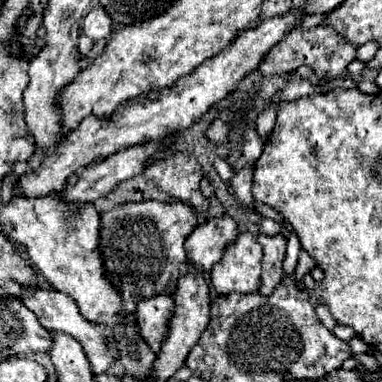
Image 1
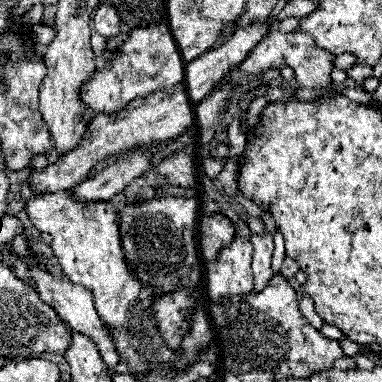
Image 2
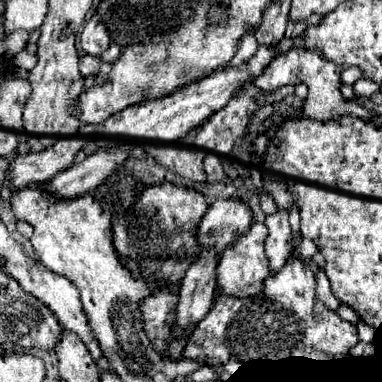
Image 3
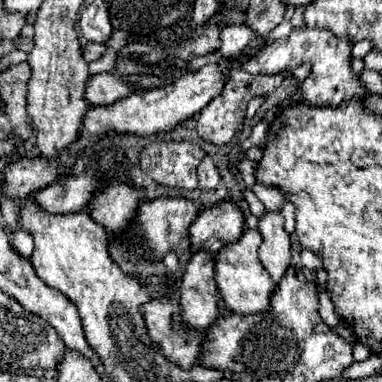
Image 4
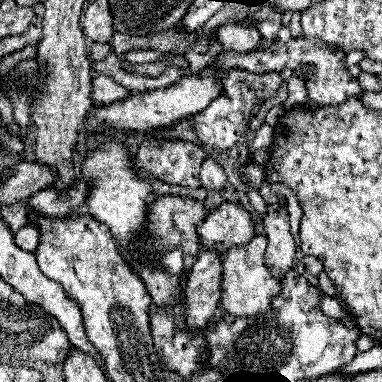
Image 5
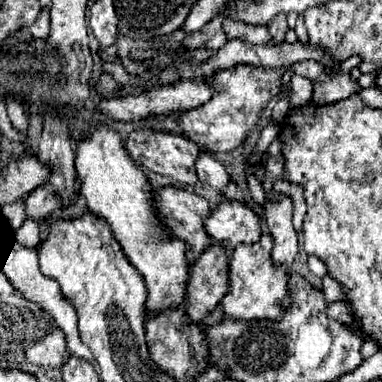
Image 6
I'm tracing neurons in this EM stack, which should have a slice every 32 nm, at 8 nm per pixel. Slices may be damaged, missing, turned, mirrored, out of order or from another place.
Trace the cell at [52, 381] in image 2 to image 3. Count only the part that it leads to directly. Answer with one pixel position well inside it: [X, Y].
[24, 374]

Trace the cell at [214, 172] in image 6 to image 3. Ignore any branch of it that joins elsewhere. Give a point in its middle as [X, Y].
[215, 172]

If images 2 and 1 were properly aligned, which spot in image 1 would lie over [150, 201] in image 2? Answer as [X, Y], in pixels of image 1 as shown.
[137, 204]

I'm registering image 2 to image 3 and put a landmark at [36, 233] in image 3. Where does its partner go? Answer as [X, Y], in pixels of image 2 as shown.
[56, 242]

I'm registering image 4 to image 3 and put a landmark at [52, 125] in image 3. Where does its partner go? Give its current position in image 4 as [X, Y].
[55, 108]

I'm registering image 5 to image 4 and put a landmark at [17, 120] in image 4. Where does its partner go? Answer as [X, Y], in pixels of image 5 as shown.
[18, 124]

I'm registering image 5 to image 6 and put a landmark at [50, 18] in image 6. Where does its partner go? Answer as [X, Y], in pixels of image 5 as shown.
[43, 24]

